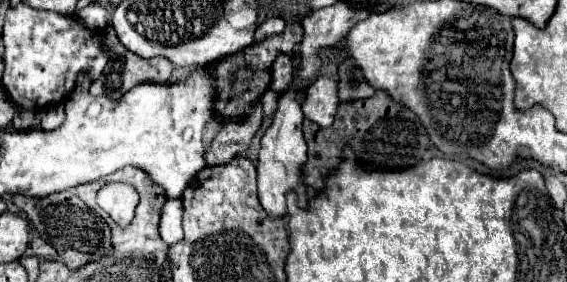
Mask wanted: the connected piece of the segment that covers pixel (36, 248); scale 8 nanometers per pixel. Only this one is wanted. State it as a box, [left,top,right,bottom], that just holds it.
[30,238,56,260]

